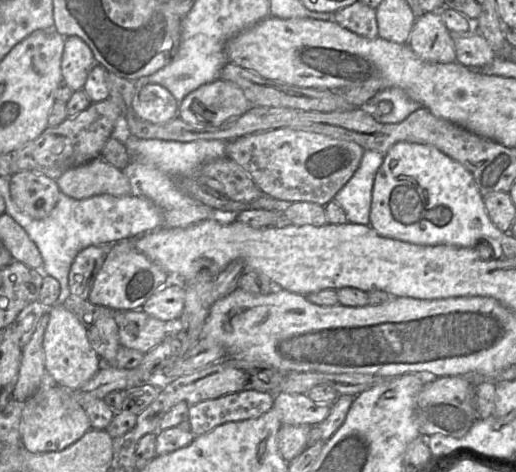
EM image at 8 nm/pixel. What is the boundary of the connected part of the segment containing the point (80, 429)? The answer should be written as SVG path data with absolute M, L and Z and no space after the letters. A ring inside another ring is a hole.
M58 384L51 388L39 387L24 402L20 436L22 445L28 451L33 453L61 451L93 429L85 408L74 398L72 391Z

